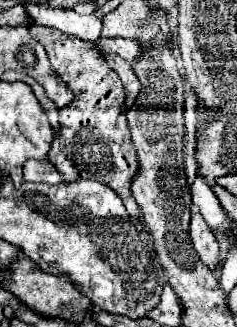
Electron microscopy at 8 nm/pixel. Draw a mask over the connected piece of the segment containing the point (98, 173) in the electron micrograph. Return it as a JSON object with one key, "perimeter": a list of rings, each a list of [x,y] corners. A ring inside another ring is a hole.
{"perimeter":[[[37,23],[29,25],[29,33],[45,47],[53,71],[65,79],[65,85],[73,93],[73,101],[65,105],[65,109],[59,109],[61,127],[51,143],[49,161],[57,167],[65,183],[77,179],[95,179],[109,185],[123,199],[127,213],[131,217],[141,217],[139,205],[133,201],[131,193],[131,183],[133,177],[137,177],[139,167],[123,109],[125,91],[121,79],[91,41],[59,33],[53,27],[43,27]]]}

